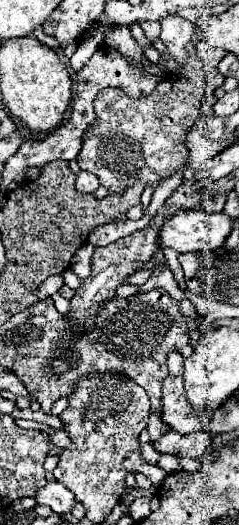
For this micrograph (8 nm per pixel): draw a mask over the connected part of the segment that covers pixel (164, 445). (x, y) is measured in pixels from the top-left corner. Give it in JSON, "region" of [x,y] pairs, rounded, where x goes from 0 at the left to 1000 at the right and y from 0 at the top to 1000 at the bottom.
{"region":[[[699,821],[674,840],[649,844],[649,855],[665,863],[715,863],[741,870],[799,870],[841,874],[858,867],[858,821],[757,829],[732,821]]]}

